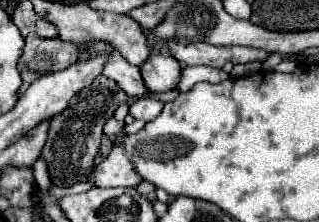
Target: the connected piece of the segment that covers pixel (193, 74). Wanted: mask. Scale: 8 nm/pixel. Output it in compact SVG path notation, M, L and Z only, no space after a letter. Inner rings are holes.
M191 66L191 68L183 68L183 76L179 82L179 92L187 92L191 90L197 82L223 82L227 80L229 74L221 68L211 68L211 66Z

